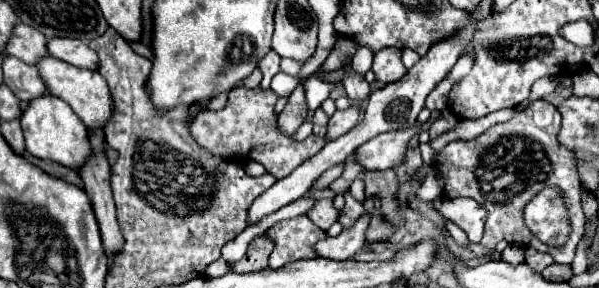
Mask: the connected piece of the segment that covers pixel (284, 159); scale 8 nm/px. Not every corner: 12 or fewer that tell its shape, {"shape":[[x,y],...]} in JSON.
{"shape":[[237,86],[189,132],[223,160],[285,178],[325,144],[279,132],[273,90]]}

